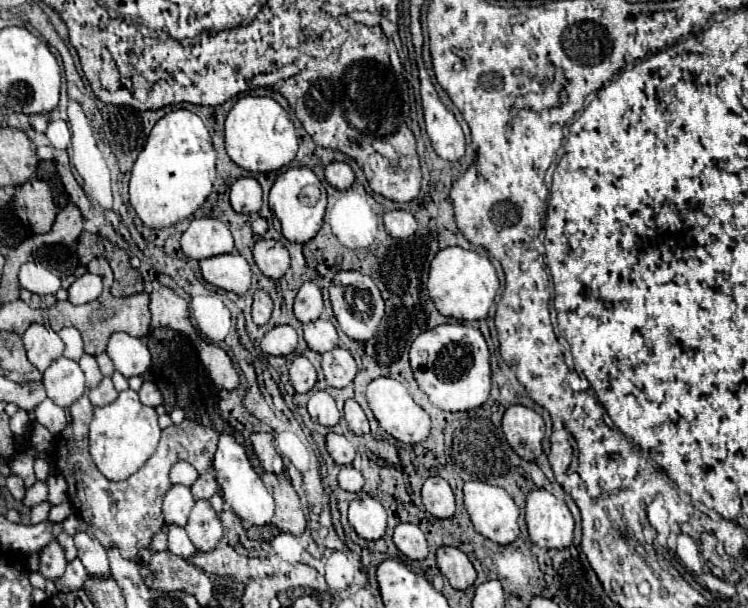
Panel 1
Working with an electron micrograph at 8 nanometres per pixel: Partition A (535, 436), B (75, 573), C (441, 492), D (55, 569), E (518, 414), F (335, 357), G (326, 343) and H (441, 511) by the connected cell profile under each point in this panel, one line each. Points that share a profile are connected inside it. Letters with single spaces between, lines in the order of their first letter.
A E
B
C H
D
F
G

